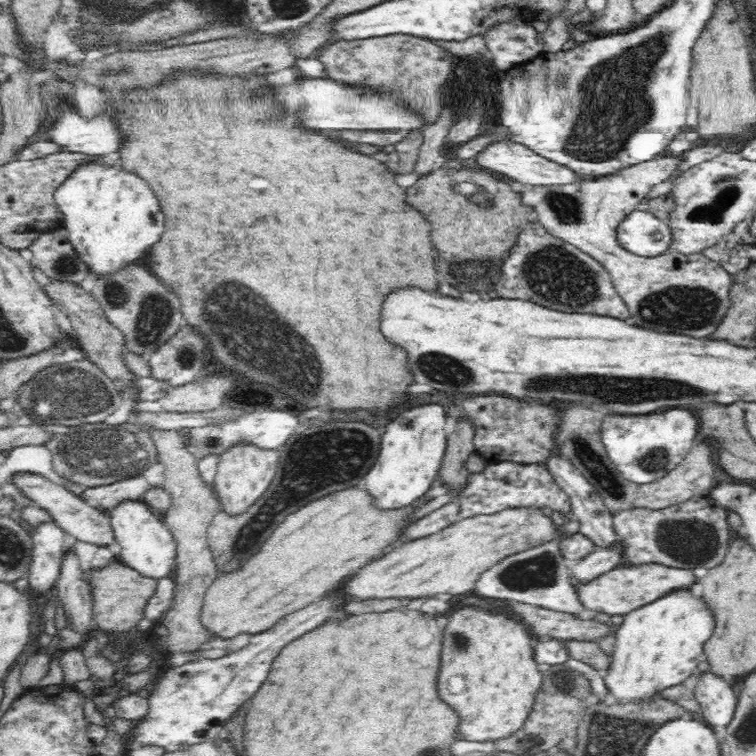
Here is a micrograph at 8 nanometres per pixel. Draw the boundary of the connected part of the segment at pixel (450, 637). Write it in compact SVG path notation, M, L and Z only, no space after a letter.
M466 606L450 616L442 642L442 666L438 674L438 690L440 698L444 698L444 702L448 702L448 706L452 706L460 716L458 734L464 740L496 742L497 739L511 737L512 732L524 726L528 715L532 712L536 691L540 690L540 685L543 684L543 673L536 668L538 664L532 660L534 642L536 640L526 632L522 624L498 612L484 612Z

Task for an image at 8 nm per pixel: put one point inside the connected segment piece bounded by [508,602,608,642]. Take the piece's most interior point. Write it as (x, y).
(549, 623)

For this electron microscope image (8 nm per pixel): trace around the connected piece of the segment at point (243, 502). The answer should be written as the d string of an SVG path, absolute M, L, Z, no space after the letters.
M234 444L222 452L217 463L214 491L221 502L221 513L232 517L246 512L271 485L277 472L279 451L264 450L252 444Z

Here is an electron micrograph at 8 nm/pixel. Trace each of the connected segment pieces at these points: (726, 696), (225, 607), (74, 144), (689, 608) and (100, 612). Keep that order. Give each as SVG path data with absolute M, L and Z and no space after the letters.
M711 671L698 674L693 694L700 703L705 722L712 727L728 728L728 723L732 722L736 712L736 694L730 688L730 684L726 684L726 680L722 680L720 675L712 674Z
M348 488L306 504L304 508L290 514L274 530L274 534L262 546L262 550L248 560L244 570L218 576L218 580L206 592L201 612L202 624L220 638L232 638L242 632L258 634L272 628L280 618L292 614L292 610L308 606L308 602L314 602L316 598L324 596L338 582L346 580L346 576L353 576L364 565L370 563L370 558L374 560L375 556L380 555L388 544L395 544L402 536L402 530L406 528L404 520L408 520L408 514L422 506L424 500L428 500L428 496L417 499L410 507L378 510L372 506L372 496L368 492Z
M110 111L92 118L66 112L60 116L58 124L52 125L48 134L49 140L61 144L65 150L97 158L117 154L121 146L121 134L117 132L117 124Z
M679 588L629 612L616 632L610 666L602 673L609 700L618 703L652 700L659 692L697 674L702 646L712 636L714 626L715 618L707 603Z
M117 558L100 568L90 568L85 572L86 583L90 585L93 600L93 621L105 633L130 634L144 618L148 599L154 594L157 580L146 578L138 571L124 565Z

